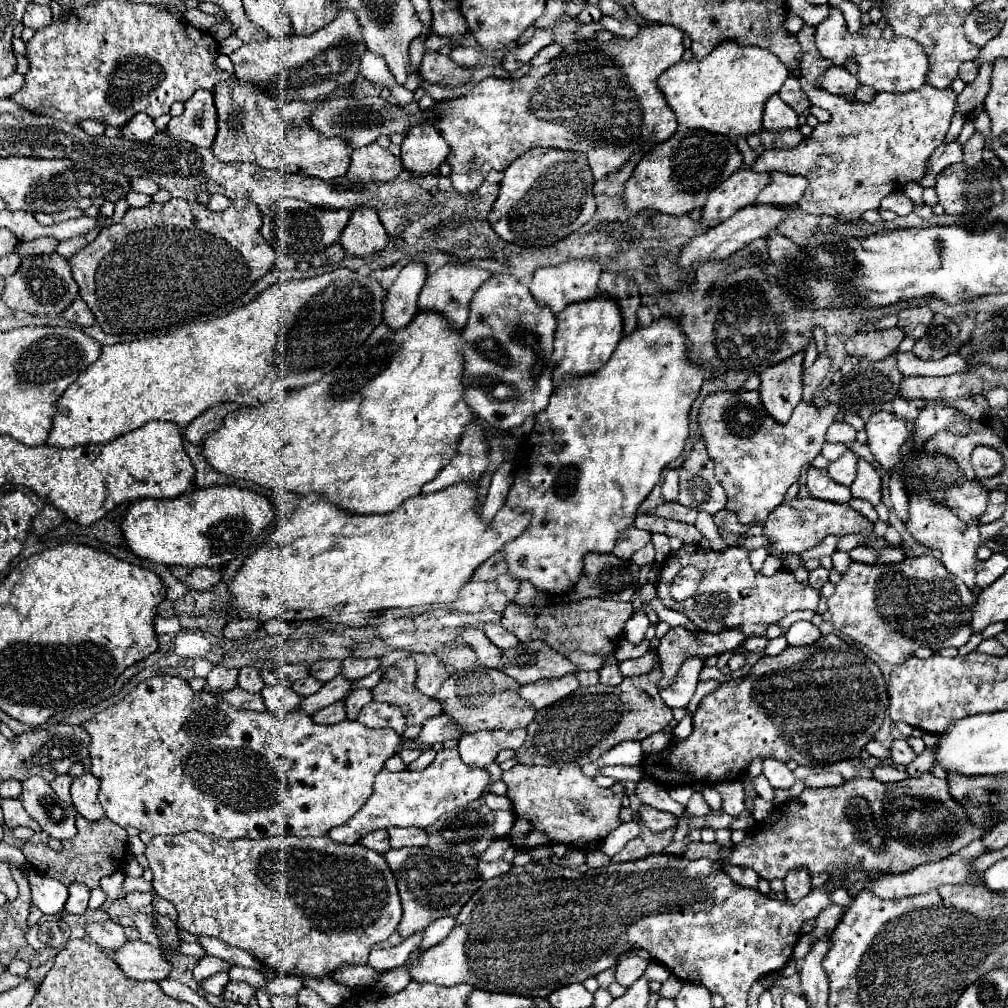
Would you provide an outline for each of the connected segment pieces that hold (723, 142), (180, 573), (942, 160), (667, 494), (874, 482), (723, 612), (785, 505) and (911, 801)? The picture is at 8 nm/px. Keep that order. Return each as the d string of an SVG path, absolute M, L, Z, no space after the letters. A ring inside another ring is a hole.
M678 130L670 140L654 146L642 156L632 178L626 182L624 204L632 214L658 210L670 216L684 216L704 206L706 196L740 166L742 154L730 136L706 130Z
M172 566L170 570L182 584L186 584L192 590L208 590L220 582L220 574L212 568L206 568L206 566L202 566L202 568Z
M950 142L950 144L942 144L934 150L934 154L928 160L928 168L926 168L926 176L922 176L920 184L924 188L934 186L936 184L936 176L950 164L962 162L962 146L958 142Z
M676 468L668 470L668 474L664 476L662 496L664 496L664 500L668 500L668 502L672 502L672 500L678 498L678 470L676 470Z
M860 458L858 460L858 474L856 474L856 480L850 486L850 490L852 490L854 498L868 500L872 506L876 506L882 500L878 470L870 462L866 462L866 460Z
M684 544L680 552L674 552L668 556L668 560L662 564L660 580L656 582L658 598L666 608L678 610L686 614L700 630L704 632L722 632L724 628L738 628L746 636L764 636L768 624L778 622L782 616L794 610L812 610L816 612L820 594L816 596L816 590L808 584L798 584L792 576L792 572L780 570L776 576L764 576L760 572L754 572L748 560L746 548L726 548L724 552L704 550L702 546ZM684 566L696 566L704 576L698 586L698 592L690 596L688 600L674 600L670 596L670 584L680 568Z
M796 496L792 500L784 500L778 508L774 508L774 512L766 518L764 522L764 536L774 544L770 548L772 556L784 558L790 554L802 554L810 548L814 548L816 544L822 542L822 538L826 536L846 536L846 534L861 534L865 538L865 544L875 549L889 546L884 538L878 538L873 532L874 524L866 520L862 514L858 514L856 510L852 510L848 504L834 504L834 502L826 502L826 500L818 500L812 496Z
M932 772L894 784L882 784L874 778L854 778L837 787L806 788L798 798L776 806L768 824L736 844L734 854L720 860L720 866L754 868L758 876L768 882L774 878L784 880L786 872L792 868L808 868L810 874L822 874L830 868L828 888L834 888L834 884L846 876L846 868L858 868L870 874L906 872L920 864L940 862L976 838L982 838L982 828L974 828L974 824L966 820L966 810L950 796L946 780L936 778Z

